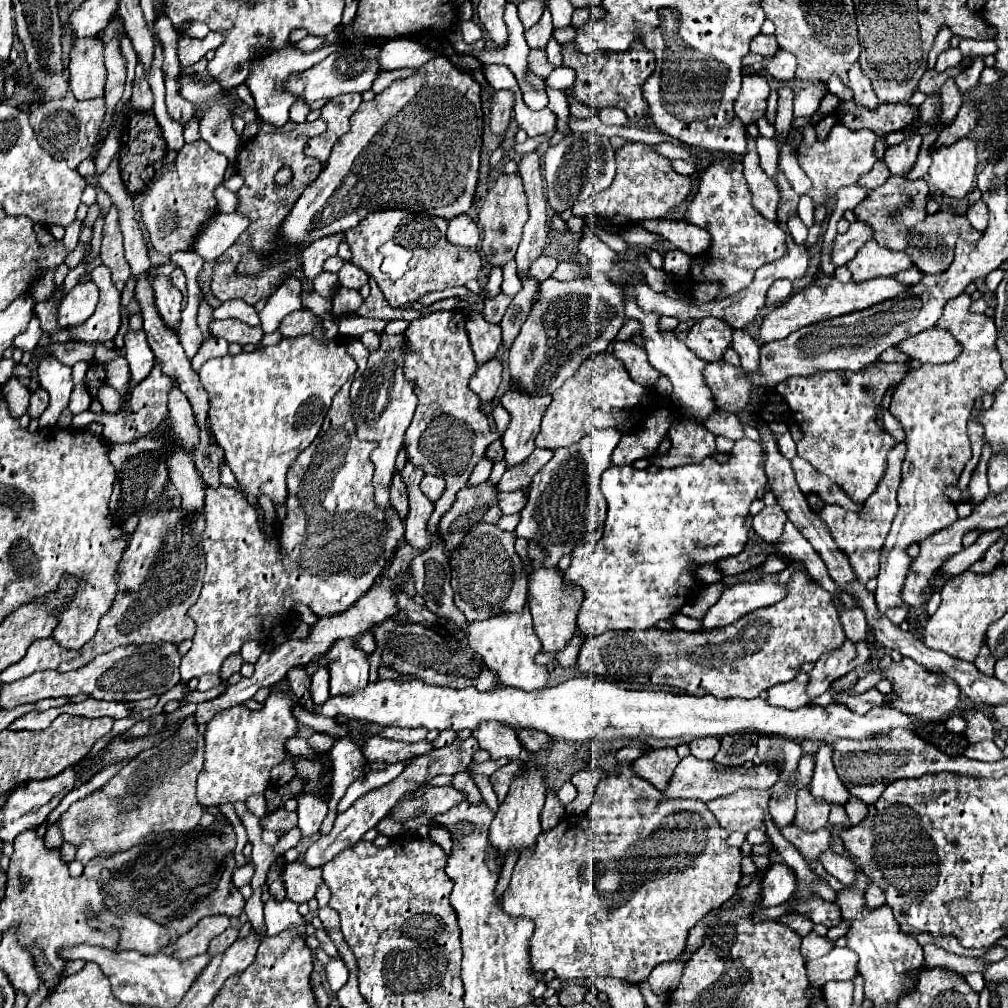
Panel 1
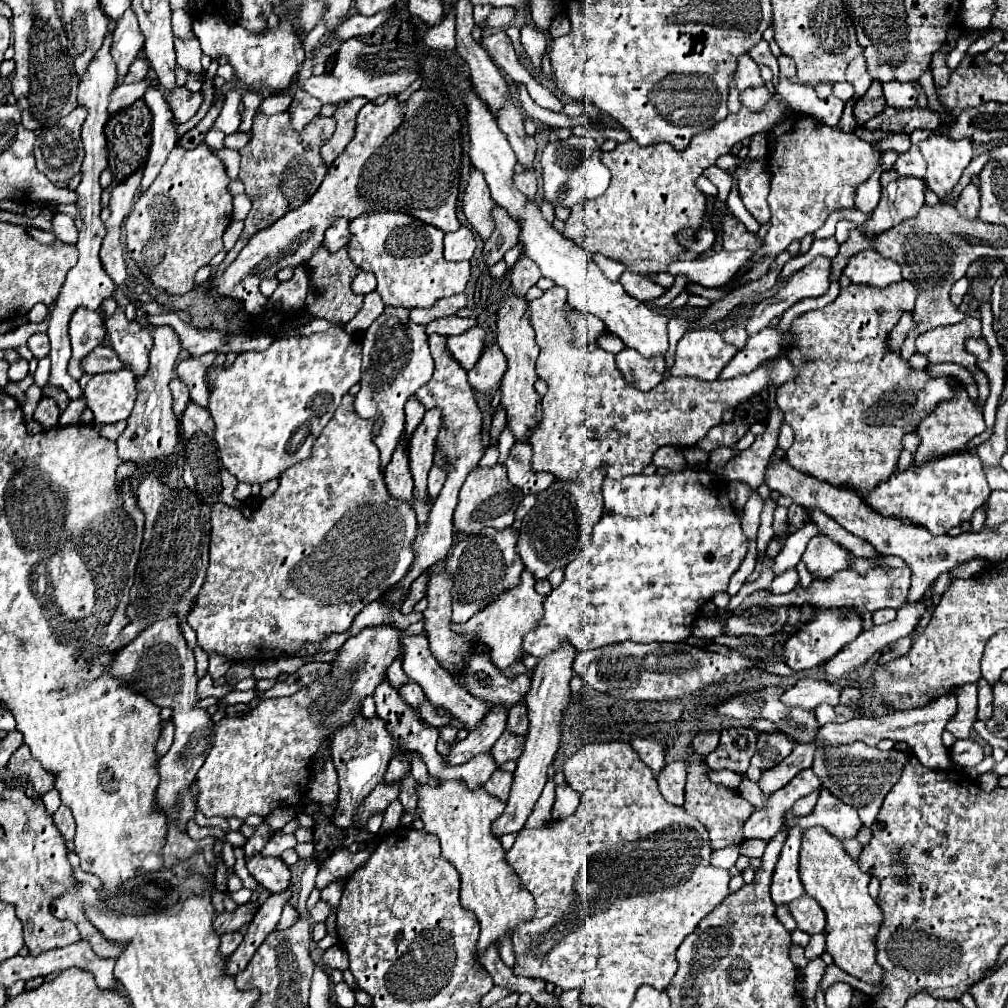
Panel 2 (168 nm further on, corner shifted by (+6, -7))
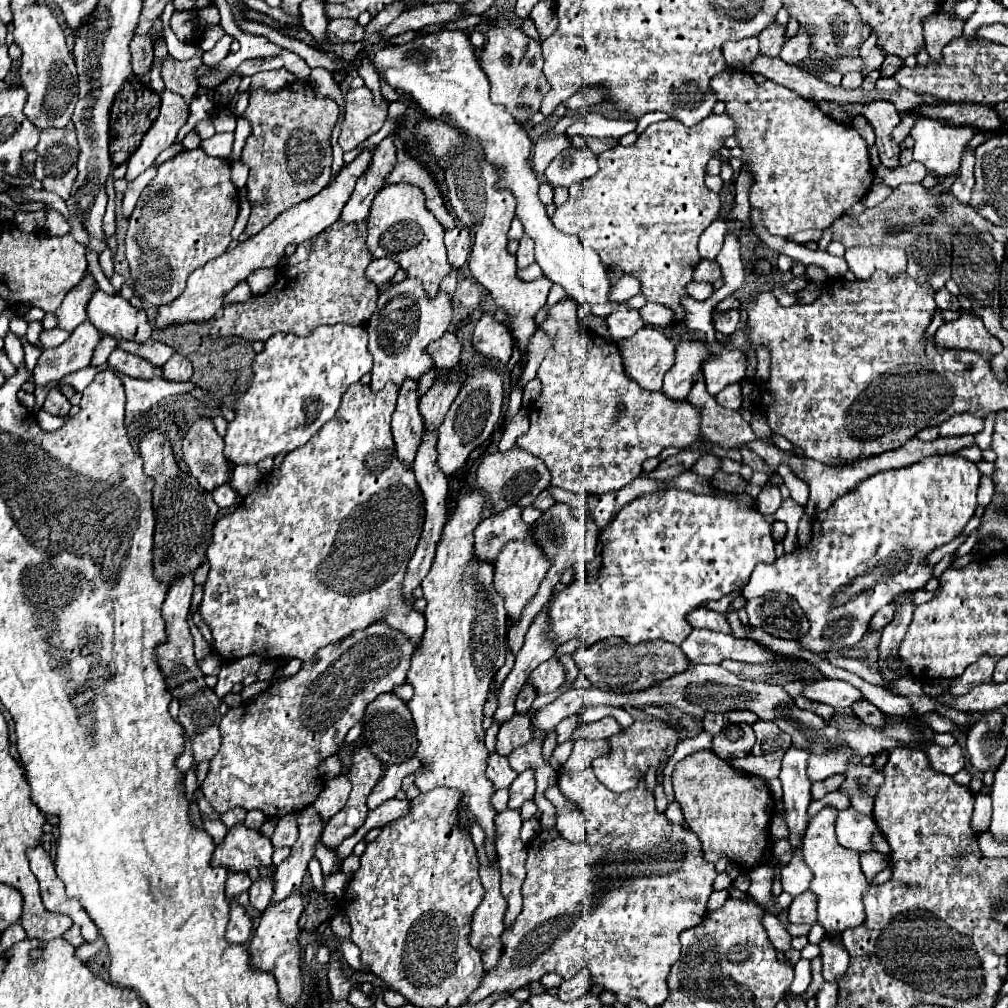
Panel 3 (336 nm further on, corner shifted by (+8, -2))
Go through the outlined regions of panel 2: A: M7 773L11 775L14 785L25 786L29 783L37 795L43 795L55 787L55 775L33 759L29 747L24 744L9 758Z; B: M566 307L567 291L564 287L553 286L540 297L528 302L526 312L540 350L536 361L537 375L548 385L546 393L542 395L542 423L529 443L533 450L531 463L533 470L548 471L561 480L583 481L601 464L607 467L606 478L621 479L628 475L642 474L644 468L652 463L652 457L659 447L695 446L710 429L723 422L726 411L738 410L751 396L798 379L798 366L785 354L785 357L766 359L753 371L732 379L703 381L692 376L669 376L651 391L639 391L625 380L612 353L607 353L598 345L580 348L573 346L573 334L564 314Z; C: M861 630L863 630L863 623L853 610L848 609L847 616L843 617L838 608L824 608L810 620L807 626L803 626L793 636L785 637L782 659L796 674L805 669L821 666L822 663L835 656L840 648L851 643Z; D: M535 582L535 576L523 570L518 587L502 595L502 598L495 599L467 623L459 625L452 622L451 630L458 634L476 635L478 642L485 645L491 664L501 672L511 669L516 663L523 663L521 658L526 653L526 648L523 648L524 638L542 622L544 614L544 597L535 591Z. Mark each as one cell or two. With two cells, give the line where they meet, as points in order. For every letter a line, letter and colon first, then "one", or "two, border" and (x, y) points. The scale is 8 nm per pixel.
A: one
B: one
C: one
D: one

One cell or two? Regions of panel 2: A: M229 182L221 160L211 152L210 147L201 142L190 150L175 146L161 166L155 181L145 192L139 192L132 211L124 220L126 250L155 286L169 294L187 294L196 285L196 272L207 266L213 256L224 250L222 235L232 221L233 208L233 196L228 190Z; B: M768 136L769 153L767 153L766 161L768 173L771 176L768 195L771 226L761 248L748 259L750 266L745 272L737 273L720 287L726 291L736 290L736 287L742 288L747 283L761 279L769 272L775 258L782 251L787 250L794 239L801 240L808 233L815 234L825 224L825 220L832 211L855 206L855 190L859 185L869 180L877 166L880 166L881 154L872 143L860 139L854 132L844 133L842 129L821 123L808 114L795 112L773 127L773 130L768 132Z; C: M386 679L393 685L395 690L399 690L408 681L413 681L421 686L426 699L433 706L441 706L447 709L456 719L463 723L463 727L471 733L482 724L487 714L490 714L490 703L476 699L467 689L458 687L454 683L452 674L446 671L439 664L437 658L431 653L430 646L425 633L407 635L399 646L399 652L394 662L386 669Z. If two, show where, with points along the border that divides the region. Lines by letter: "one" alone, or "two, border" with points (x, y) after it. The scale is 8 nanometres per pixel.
A: one
B: one
C: two, border (401, 644), (403, 647), (401, 668), (409, 680)

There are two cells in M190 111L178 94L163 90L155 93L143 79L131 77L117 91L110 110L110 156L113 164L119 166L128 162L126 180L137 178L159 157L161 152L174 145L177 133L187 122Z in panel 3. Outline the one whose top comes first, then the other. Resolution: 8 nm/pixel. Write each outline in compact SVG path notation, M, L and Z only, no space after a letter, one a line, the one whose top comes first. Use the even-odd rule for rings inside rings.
M131 77L117 91L115 101L110 110L110 156L113 164L119 166L128 162L131 155L141 145L143 137L151 128L159 115L161 98L150 86L145 85L143 79Z
M163 90L158 96L161 98L159 115L143 137L141 145L129 158L125 174L128 182L150 168L161 152L174 145L177 133L189 117L189 108L178 94Z

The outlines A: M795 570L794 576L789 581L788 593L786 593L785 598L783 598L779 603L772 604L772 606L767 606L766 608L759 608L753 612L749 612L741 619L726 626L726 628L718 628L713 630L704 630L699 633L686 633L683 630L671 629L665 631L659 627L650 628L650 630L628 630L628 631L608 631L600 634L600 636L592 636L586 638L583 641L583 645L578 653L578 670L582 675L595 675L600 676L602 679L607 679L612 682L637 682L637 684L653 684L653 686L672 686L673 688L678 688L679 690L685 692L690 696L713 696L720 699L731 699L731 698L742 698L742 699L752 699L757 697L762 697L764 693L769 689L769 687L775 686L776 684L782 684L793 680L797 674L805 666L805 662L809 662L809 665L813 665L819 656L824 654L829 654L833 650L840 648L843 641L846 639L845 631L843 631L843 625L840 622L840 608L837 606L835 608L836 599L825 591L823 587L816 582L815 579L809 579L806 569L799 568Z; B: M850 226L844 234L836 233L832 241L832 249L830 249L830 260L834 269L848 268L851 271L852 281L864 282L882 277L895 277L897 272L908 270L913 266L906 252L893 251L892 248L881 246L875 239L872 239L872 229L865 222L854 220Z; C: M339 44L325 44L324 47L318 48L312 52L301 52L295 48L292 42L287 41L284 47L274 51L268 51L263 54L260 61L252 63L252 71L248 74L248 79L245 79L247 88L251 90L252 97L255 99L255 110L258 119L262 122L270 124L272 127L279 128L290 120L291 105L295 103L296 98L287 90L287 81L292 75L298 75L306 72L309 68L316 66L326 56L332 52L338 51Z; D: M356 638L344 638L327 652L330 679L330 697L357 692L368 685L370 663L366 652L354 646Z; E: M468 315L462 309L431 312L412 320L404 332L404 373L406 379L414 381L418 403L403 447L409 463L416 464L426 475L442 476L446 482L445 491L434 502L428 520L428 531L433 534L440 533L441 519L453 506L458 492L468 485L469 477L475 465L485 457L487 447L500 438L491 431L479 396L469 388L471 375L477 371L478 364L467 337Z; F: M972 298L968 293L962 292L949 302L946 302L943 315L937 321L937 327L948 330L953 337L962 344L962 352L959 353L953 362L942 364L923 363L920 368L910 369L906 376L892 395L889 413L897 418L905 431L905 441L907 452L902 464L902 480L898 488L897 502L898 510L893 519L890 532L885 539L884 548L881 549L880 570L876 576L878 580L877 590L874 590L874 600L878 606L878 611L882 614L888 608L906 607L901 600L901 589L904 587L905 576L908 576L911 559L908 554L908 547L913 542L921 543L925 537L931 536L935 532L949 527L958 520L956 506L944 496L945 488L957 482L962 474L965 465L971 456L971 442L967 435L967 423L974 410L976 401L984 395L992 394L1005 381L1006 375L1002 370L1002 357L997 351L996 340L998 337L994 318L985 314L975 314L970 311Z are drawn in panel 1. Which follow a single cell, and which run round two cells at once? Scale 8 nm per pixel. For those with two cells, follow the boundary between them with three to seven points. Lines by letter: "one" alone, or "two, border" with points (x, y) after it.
A: one
B: two, border (872, 239), (869, 239), (856, 252), (846, 266)
C: one
D: one
E: one
F: one

